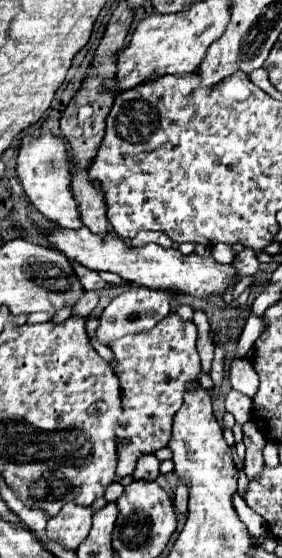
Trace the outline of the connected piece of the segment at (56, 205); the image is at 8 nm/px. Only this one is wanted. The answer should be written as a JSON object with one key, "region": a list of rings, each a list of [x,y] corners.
{"region":[[[51,133],[33,137],[25,135],[21,139],[21,149],[17,157],[17,177],[29,197],[29,201],[55,225],[63,229],[81,229],[83,223],[79,219],[77,201],[71,191],[71,153],[63,137],[55,137]]]}

